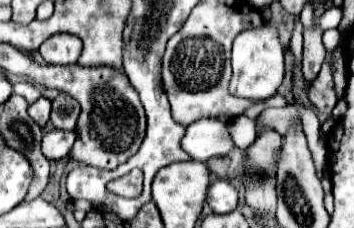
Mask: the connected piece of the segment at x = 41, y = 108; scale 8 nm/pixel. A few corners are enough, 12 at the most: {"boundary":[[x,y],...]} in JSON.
{"boundary":[[39,98],[29,106],[29,116],[45,126],[51,112],[51,102]]}

